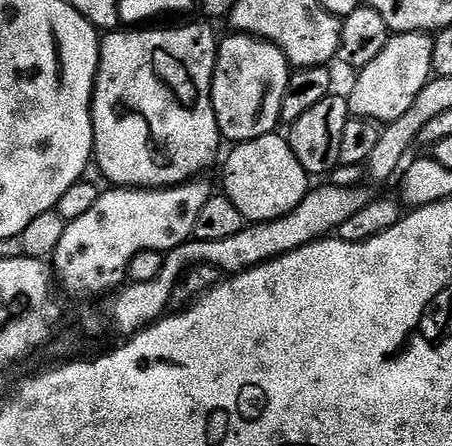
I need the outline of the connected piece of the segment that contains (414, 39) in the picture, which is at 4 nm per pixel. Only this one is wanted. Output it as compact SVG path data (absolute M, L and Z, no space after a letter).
M424 31L389 36L380 54L357 72L360 74L356 77L356 90L351 97L354 105L356 100L356 105L362 112L377 117L382 123L392 122L408 112L433 76L432 43L433 38Z

